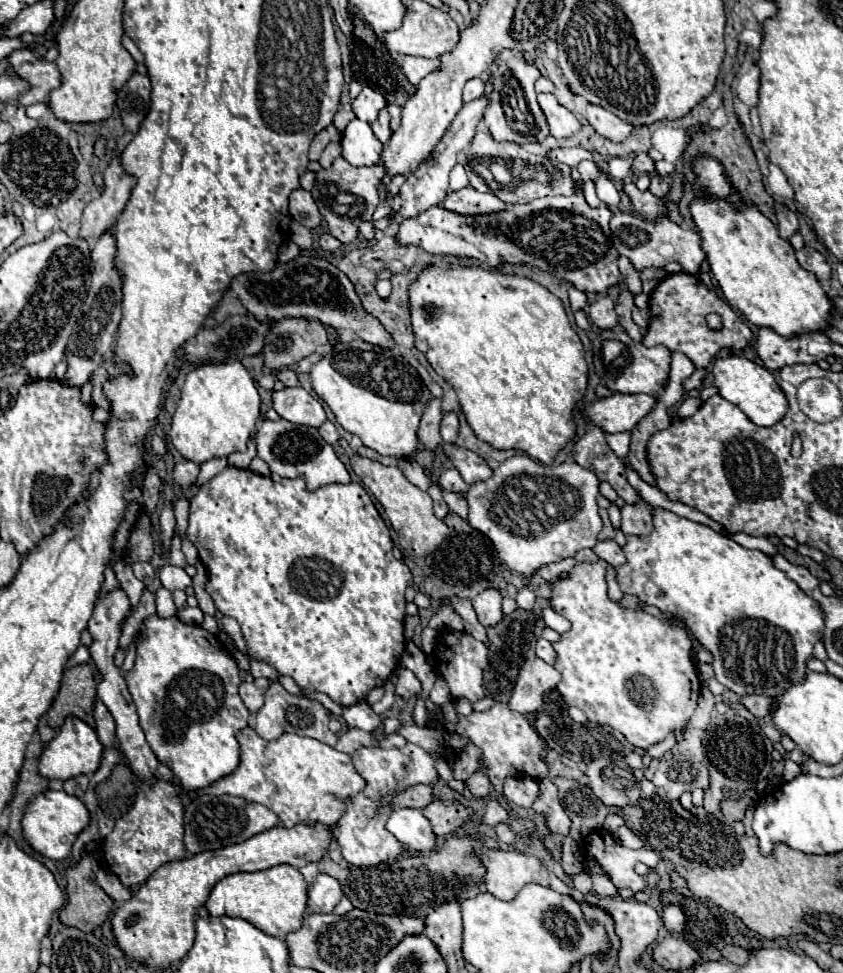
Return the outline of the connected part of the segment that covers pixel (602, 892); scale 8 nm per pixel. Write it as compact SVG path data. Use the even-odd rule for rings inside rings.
M593 876L593 890L597 892L597 896L605 898L605 896L615 896L617 888L615 884L607 878L607 876Z

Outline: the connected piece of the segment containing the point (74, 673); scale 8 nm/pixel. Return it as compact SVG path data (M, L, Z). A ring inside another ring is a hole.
M89 664L69 668L63 672L61 688L43 718L53 730L61 728L67 716L77 716L89 726L95 726L93 720L95 696L97 696L97 682L93 668Z

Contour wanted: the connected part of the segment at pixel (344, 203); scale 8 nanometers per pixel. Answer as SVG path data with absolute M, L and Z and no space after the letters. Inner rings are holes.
M341 156L333 160L333 164L327 170L319 170L315 174L315 184L311 188L313 200L319 206L321 216L325 218L329 232L341 240L341 242L349 242L349 234L357 232L359 224L369 220L373 210L379 204L379 192L377 186L381 182L381 178L385 176L385 168L381 164L369 166L369 168L355 168L351 166L347 160L343 160Z

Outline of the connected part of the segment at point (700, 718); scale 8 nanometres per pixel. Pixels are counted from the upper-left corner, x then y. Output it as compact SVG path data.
M703 686L701 690L701 696L699 696L699 706L695 710L695 714L691 716L691 722L689 722L689 728L681 734L681 742L677 746L673 746L673 750L669 750L661 760L659 760L659 766L653 774L653 784L667 796L667 800L679 800L679 796L683 792L693 792L695 788L701 788L705 790L707 784L709 784L709 772L707 772L707 766L705 766L705 754L703 754L703 734L705 734L705 728L711 720L711 710L715 706L715 696L709 692L707 686Z

